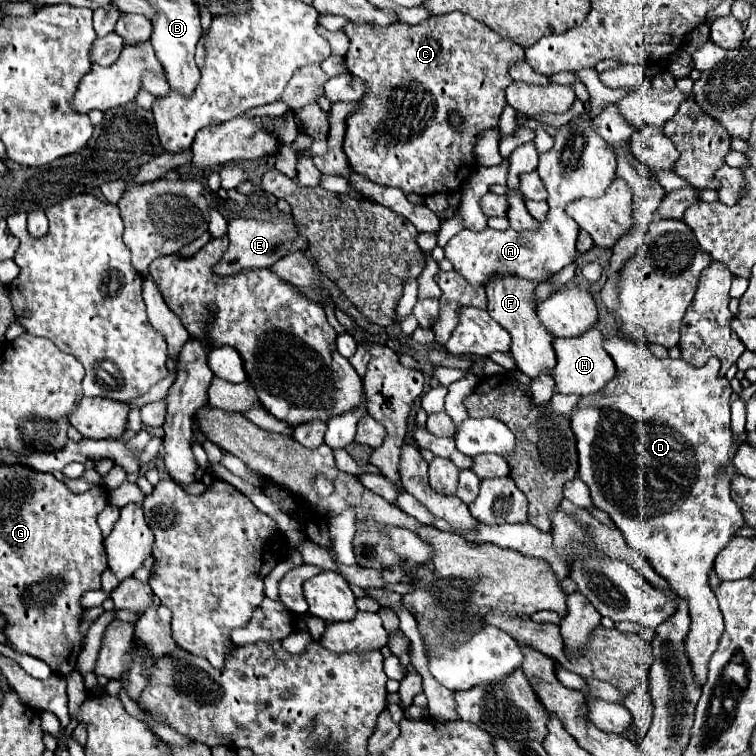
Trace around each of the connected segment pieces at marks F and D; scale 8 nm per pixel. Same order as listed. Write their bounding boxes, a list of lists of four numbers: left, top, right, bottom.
[[487,279,557,379],[571,337,745,687]]

